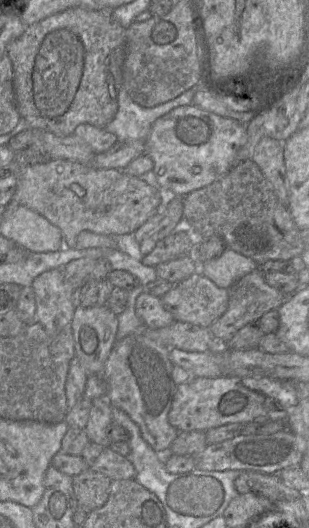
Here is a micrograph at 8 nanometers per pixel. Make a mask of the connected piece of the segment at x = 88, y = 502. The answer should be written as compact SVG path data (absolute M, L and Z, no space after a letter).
M87 468L72 478L78 507L86 512L100 508L108 499L111 480L102 473Z

